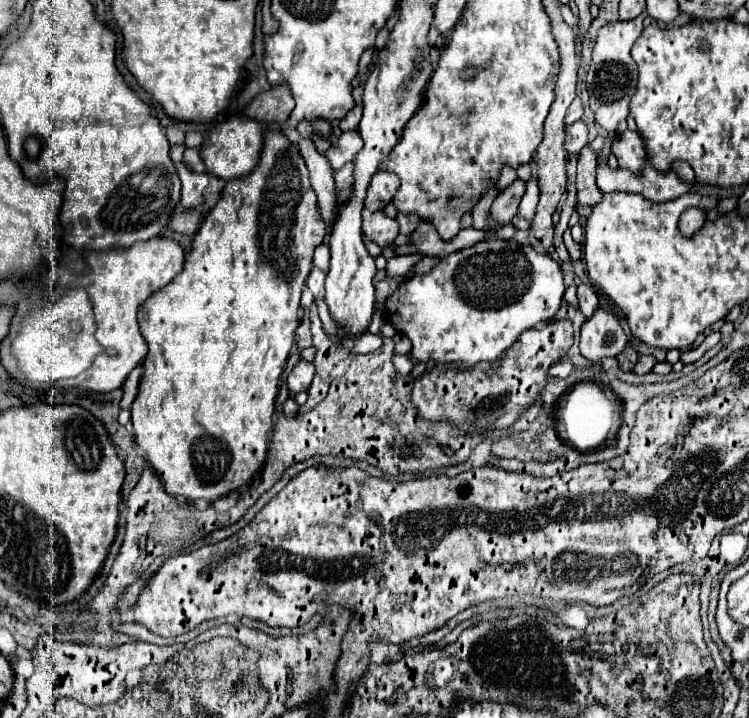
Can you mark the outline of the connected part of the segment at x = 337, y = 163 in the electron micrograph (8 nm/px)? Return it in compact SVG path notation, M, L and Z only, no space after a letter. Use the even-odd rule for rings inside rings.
M342 132L336 138L336 142L332 142L330 148L324 152L324 156L328 158L332 170L340 170L358 154L360 148L362 148L362 138L358 132Z

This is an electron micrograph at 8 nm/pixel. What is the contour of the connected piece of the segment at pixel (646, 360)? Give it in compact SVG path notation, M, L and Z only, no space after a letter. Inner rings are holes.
M640 356L632 372L634 374L648 374L648 372L652 372L654 364L656 364L656 358L654 356Z

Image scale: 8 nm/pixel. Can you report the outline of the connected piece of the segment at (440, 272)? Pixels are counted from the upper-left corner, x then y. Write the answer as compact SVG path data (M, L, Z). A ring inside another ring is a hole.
M494 236L442 258L428 274L406 280L398 292L386 300L384 312L388 320L392 320L394 328L412 340L412 356L416 360L442 364L452 362L462 370L478 364L480 360L496 362L496 358L516 342L520 332L552 320L562 304L564 290L562 268L550 254L540 254L528 244L500 240Z

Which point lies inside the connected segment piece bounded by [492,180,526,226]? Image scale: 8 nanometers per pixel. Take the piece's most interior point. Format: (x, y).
(504, 208)

